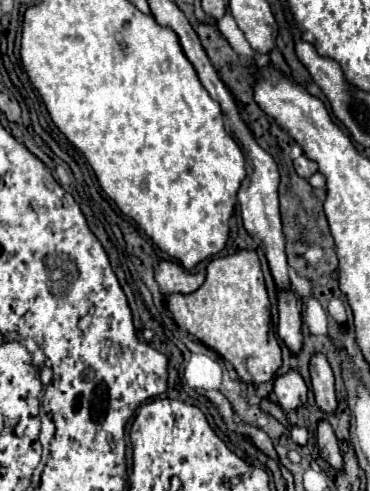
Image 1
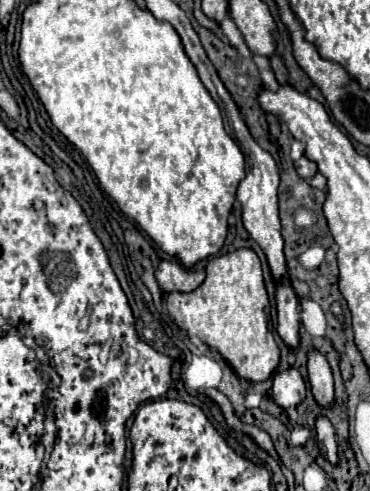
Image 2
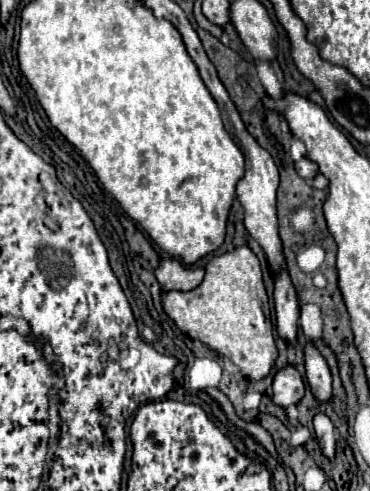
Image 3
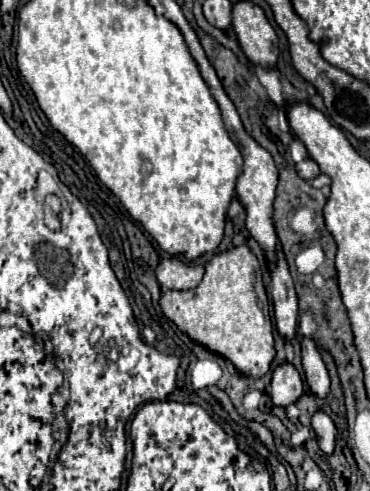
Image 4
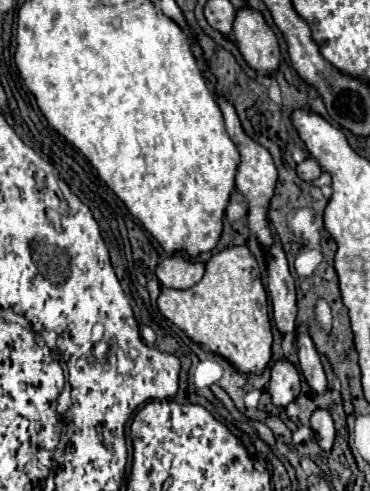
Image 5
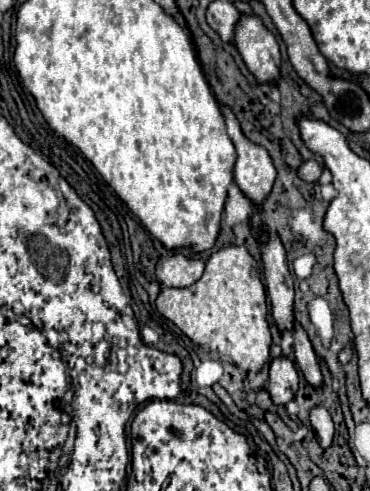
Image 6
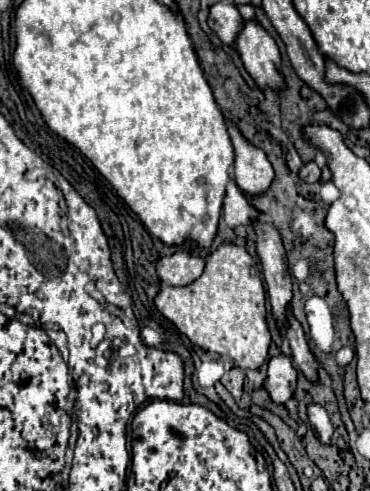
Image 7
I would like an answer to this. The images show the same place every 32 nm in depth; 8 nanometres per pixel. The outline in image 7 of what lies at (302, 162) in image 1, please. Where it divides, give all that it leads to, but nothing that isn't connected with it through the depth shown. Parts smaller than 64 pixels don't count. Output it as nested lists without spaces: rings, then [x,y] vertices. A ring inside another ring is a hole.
[[[308,162],[308,164],[304,164],[304,168],[300,170],[300,178],[302,178],[304,182],[308,182],[308,184],[312,184],[312,182],[320,182],[320,168],[316,166],[316,162]]]

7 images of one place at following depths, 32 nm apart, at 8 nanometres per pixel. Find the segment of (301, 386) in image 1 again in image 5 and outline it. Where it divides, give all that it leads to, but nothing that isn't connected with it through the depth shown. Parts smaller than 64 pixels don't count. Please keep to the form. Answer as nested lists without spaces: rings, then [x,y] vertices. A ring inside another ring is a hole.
[[[290,360],[274,362],[270,370],[268,392],[276,406],[288,406],[300,394],[300,374]]]

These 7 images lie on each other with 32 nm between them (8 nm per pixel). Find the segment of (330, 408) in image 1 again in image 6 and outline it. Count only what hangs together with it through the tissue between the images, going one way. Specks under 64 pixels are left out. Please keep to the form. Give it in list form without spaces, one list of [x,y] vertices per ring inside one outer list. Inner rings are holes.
[[[294,320],[294,328],[292,328],[292,348],[294,348],[294,356],[296,356],[296,366],[302,370],[304,378],[314,386],[320,388],[322,386],[322,374],[320,374],[320,364],[318,364],[318,356],[312,350],[312,344],[304,332],[304,328],[300,326],[300,322]]]

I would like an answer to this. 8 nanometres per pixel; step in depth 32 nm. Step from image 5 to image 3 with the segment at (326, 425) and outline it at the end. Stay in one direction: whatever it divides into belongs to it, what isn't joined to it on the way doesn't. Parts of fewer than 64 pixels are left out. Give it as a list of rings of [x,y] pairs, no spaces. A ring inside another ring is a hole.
[[[318,412],[314,416],[314,432],[316,432],[316,438],[318,438],[318,444],[320,444],[320,450],[324,452],[324,456],[328,456],[332,460],[334,456],[334,448],[336,448],[336,440],[334,440],[334,424],[332,420]]]

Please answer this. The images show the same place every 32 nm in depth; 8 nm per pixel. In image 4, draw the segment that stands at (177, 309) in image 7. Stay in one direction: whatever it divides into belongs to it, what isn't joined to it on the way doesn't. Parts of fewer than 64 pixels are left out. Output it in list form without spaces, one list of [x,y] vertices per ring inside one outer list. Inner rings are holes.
[[[236,246],[216,254],[206,264],[206,274],[196,288],[164,290],[160,308],[184,334],[210,352],[226,356],[242,374],[260,378],[274,360],[272,322],[268,314],[268,296],[262,284],[262,272],[248,246]]]

